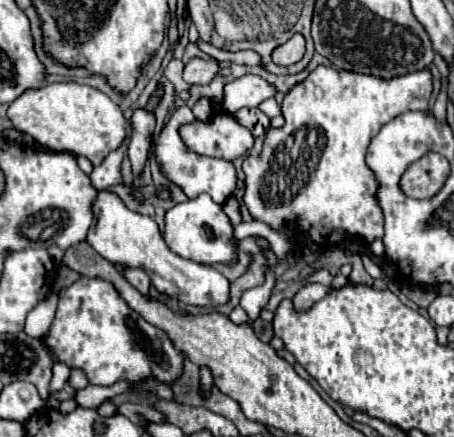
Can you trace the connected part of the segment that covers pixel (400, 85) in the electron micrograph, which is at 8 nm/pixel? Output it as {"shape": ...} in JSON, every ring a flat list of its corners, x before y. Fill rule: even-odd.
{"shape":[[318,65,304,81,296,83,288,93,286,99,282,103,282,111,284,111,284,119,286,125,282,129,268,129,266,137,264,137,264,149,260,153,260,157,246,157,244,159,244,173,246,173,246,193,244,193,244,205,248,207,248,211,252,213,254,219,258,221,266,221,272,229,276,231,284,231,284,227,288,225,288,229,296,235,296,227,300,227,314,243,326,247,326,243,330,245,338,245,346,235,360,235,366,241,374,241,378,237,384,235,384,217,382,217,382,209,378,205,376,199,376,191,378,191,378,179,374,175,374,171,366,165,364,157,368,151,368,145,372,141,372,137,380,131,380,127,388,121,392,121,394,117,398,117,404,111,426,111,428,109,428,101,432,95,432,73,430,69,422,69,416,73,408,73,408,75,400,75,400,77,392,77,392,79,382,79,382,77,374,77,374,75,362,75,362,73,352,73,352,71,342,71,342,69,334,69,334,67,324,67]]}

